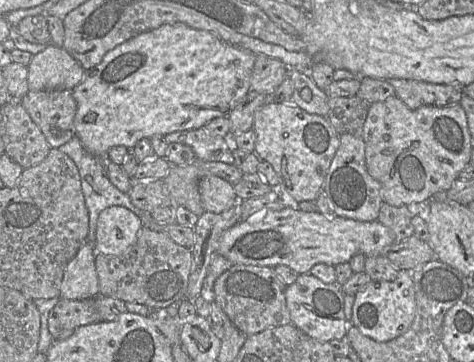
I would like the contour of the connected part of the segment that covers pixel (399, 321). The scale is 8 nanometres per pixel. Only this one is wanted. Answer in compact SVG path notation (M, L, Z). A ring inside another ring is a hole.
M400 270L394 280L371 280L356 292L350 321L363 335L378 342L387 342L410 328L415 313L415 286L411 273Z

